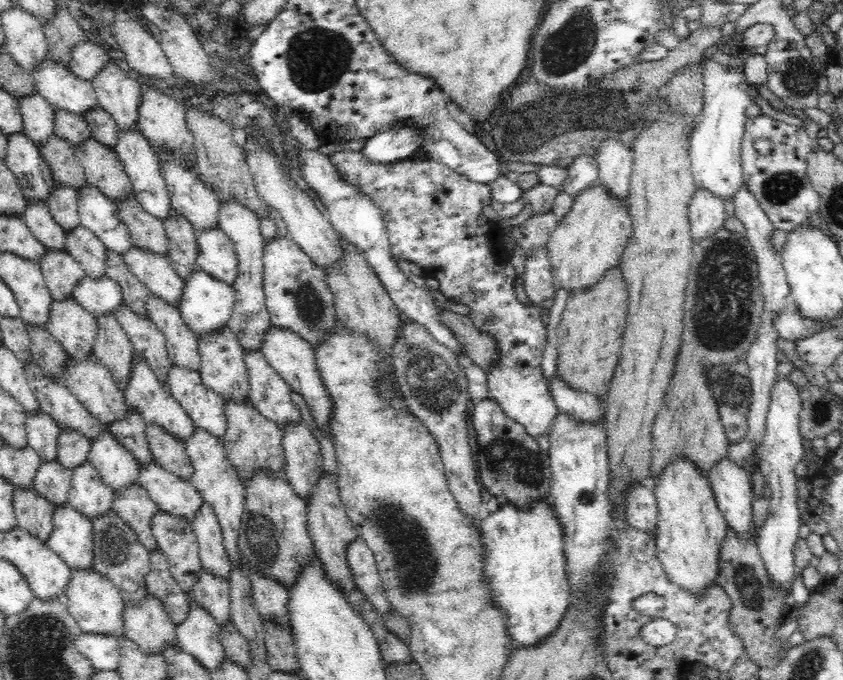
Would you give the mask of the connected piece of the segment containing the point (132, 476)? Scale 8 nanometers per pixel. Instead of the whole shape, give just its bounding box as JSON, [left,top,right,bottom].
[88,427,138,490]

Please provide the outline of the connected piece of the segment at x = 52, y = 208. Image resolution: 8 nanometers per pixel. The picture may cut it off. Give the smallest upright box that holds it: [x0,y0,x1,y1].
[46,184,81,232]

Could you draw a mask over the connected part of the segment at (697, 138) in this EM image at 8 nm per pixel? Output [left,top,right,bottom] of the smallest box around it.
[689,58,755,201]

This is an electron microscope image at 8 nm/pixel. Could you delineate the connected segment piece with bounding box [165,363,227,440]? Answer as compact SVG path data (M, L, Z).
M174 363L170 365L165 382L194 421L194 426L210 431L221 440L227 427L224 397L206 387L198 371Z

